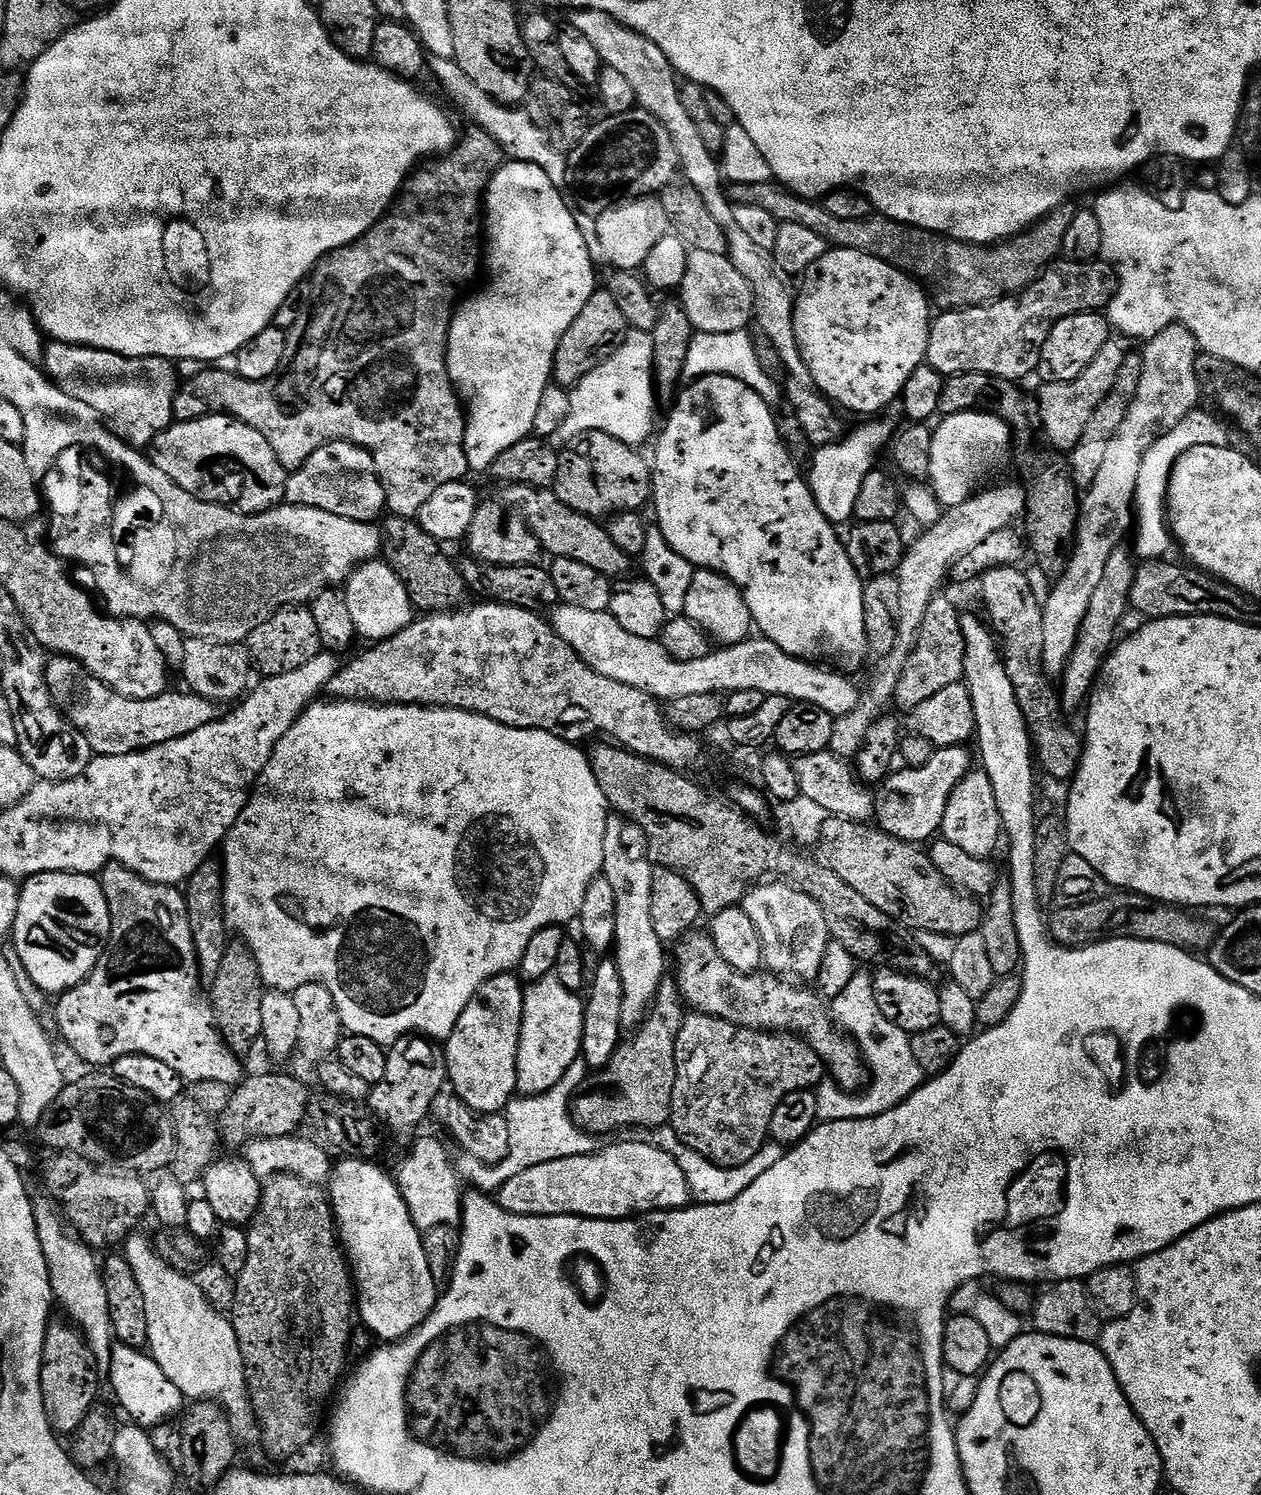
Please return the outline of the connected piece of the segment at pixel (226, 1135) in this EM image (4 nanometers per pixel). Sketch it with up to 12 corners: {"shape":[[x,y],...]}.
{"shape":[[284,1072],[249,1075],[218,1116],[243,1145],[299,1133],[310,1091]]}

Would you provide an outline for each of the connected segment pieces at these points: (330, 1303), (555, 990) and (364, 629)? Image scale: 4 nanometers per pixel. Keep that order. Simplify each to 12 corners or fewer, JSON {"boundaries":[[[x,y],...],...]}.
{"boundaries":[[[263,1185],[230,1319],[274,1459],[345,1375],[331,1203]],[[555,973],[525,987],[519,1095],[553,1091],[588,1012]],[[391,563],[361,564],[343,585],[357,637],[406,630],[412,600]]]}

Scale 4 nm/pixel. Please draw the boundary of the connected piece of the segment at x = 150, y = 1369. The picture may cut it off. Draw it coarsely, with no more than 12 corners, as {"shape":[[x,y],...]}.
{"shape":[[110,1349],[112,1392],[131,1423],[151,1430],[185,1396],[147,1351]]}

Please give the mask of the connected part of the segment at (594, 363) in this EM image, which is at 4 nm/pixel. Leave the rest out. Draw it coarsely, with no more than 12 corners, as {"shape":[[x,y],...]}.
{"shape":[[593,292],[556,347],[552,375],[575,386],[624,342],[611,293]]}

